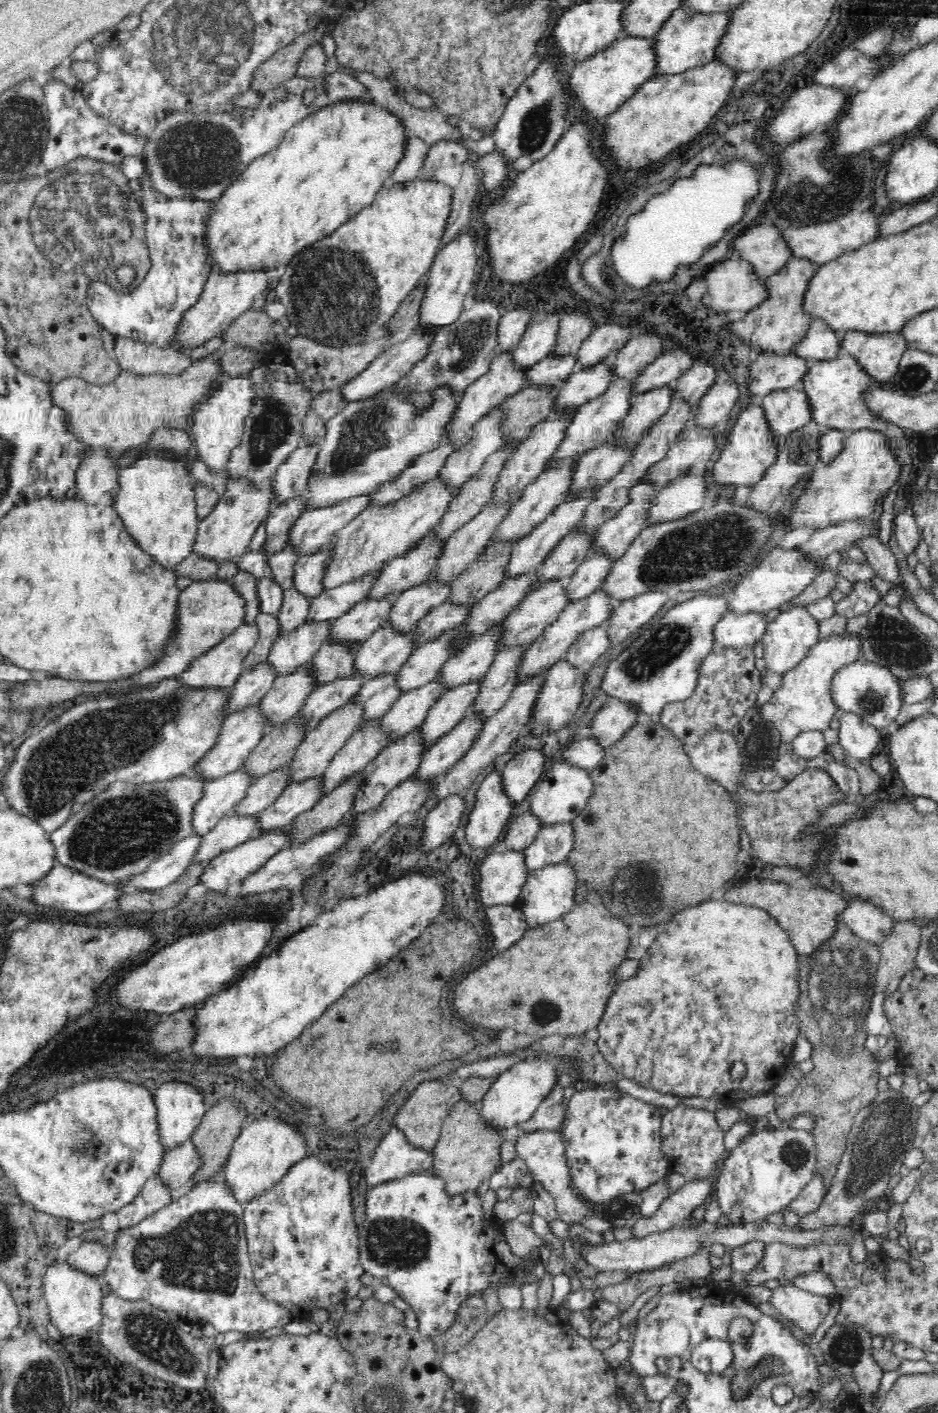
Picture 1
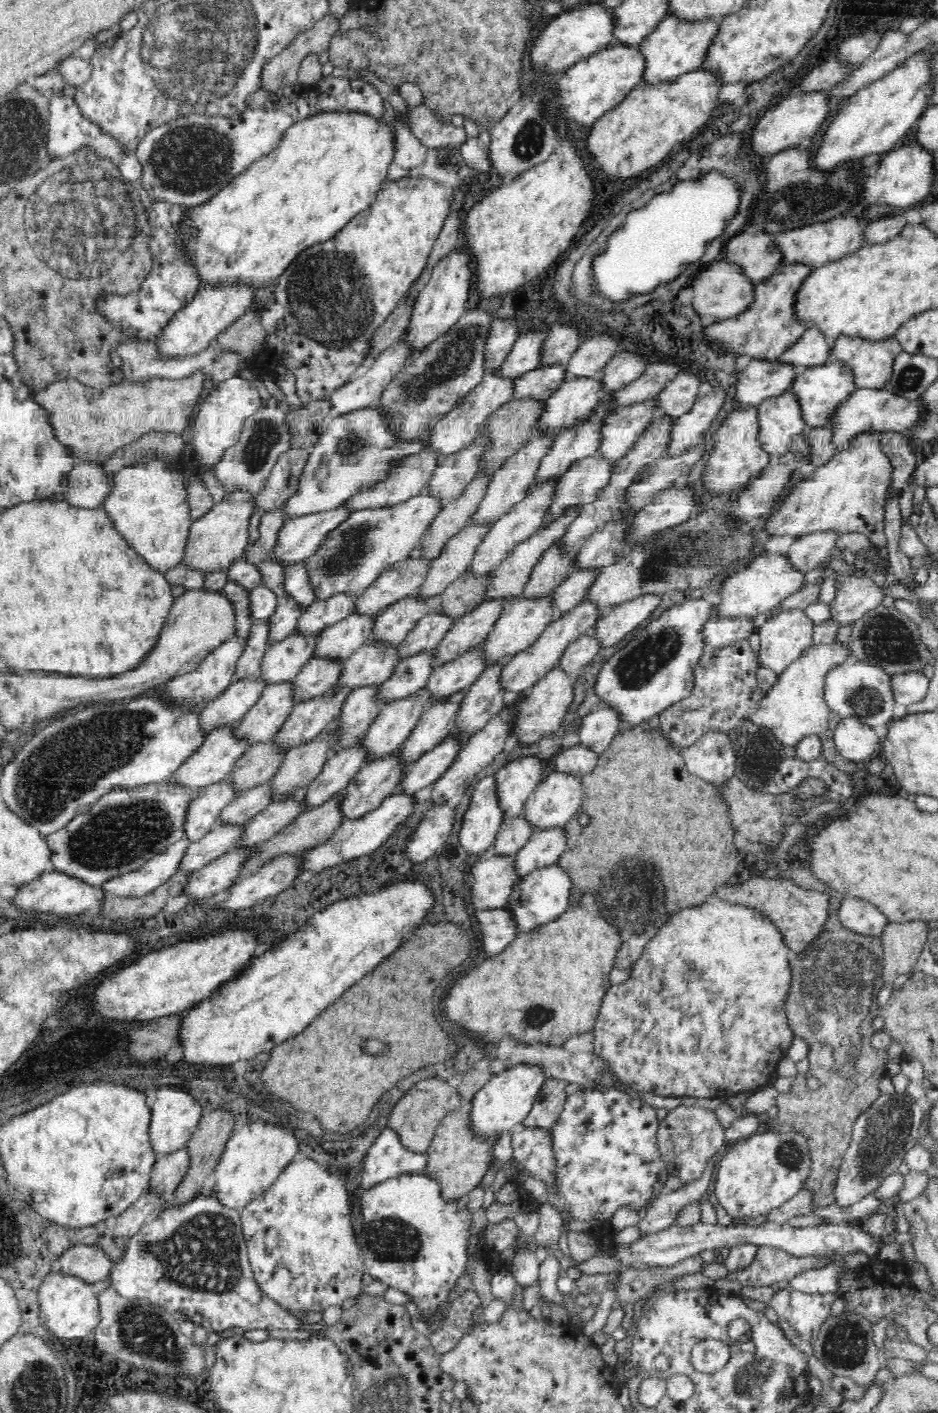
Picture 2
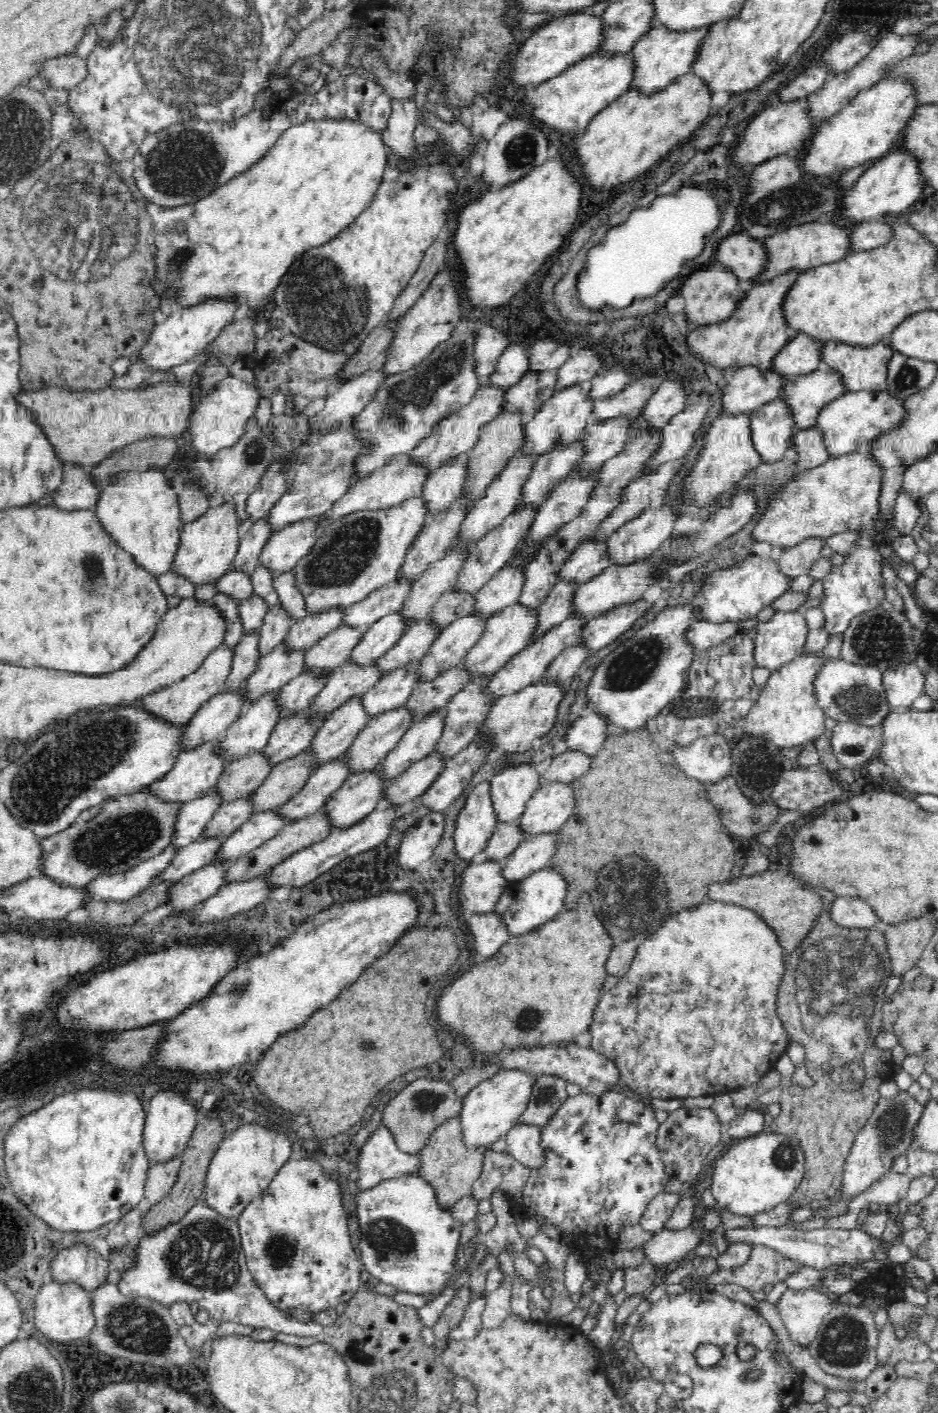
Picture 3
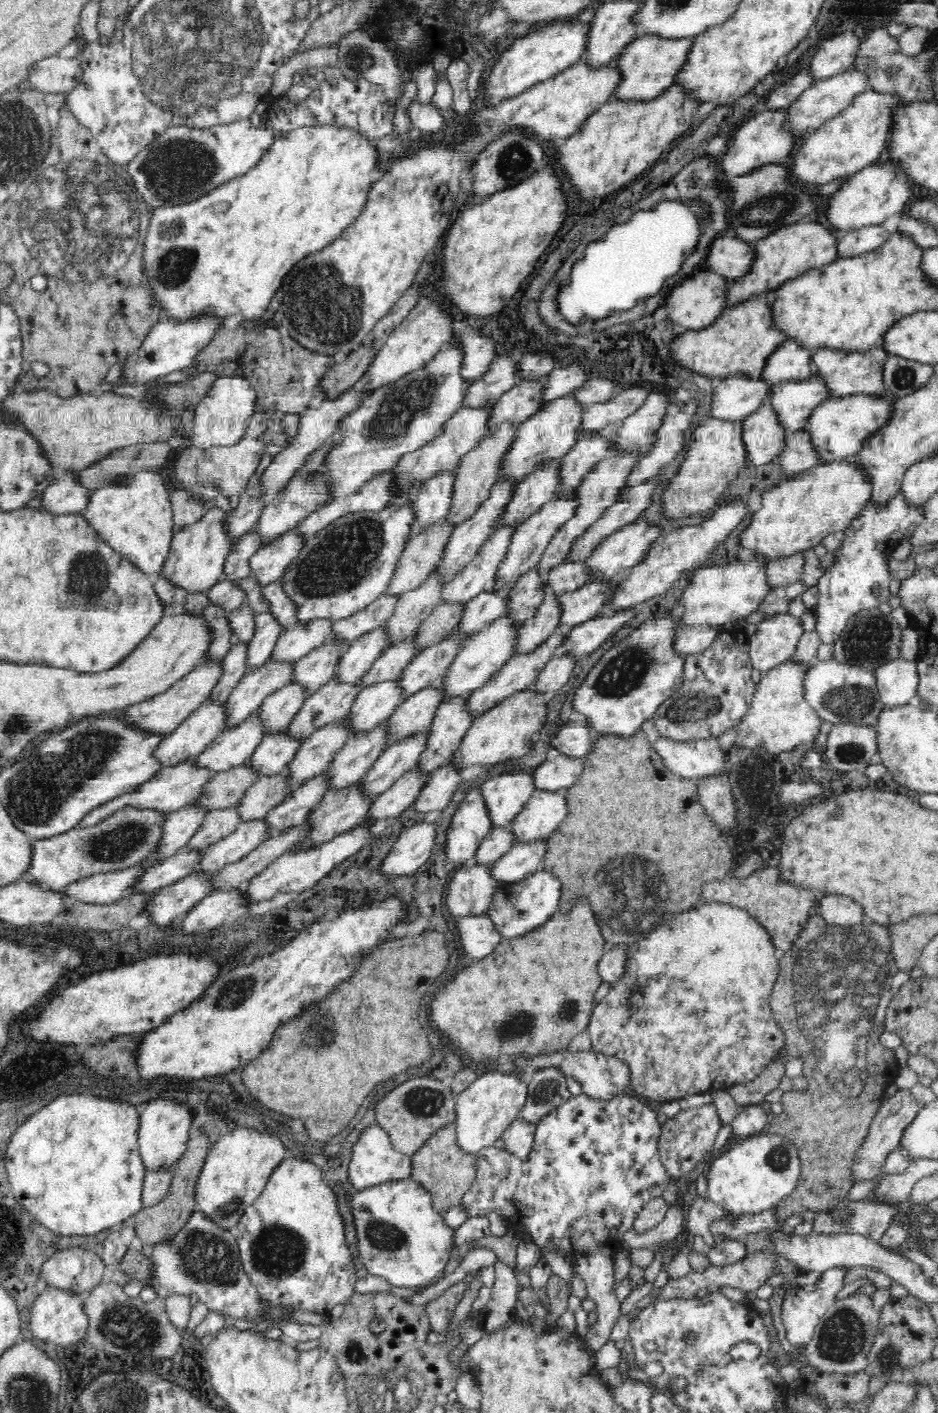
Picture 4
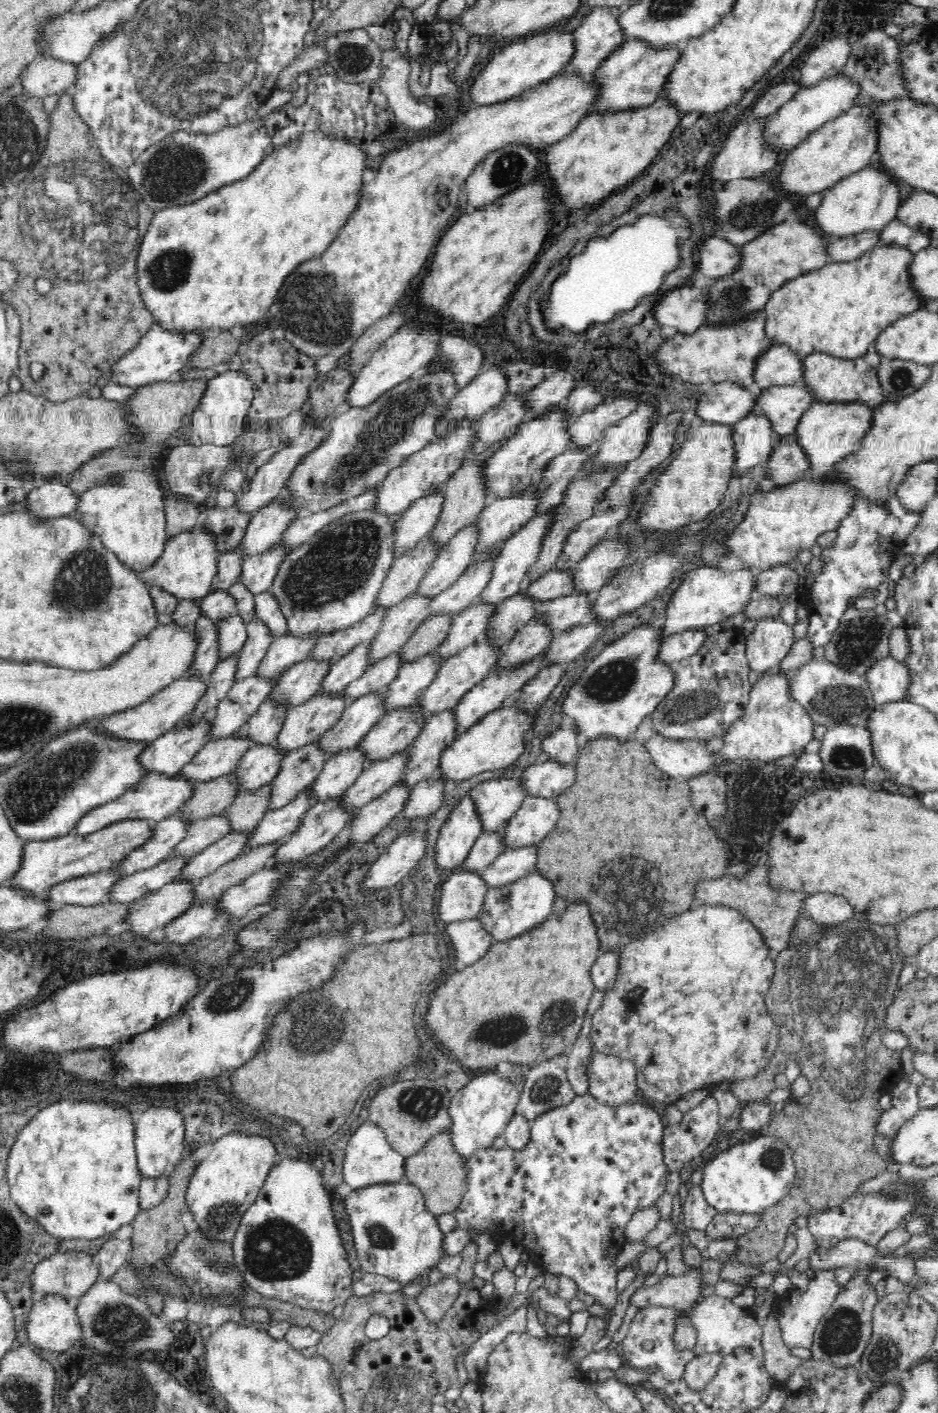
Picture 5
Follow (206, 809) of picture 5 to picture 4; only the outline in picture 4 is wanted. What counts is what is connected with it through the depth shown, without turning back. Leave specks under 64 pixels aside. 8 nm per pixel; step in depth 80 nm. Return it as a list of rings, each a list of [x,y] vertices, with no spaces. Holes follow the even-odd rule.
[[[246,763],[216,772],[196,803],[206,805],[208,810],[239,805],[246,790],[252,788],[261,776],[260,769]]]

